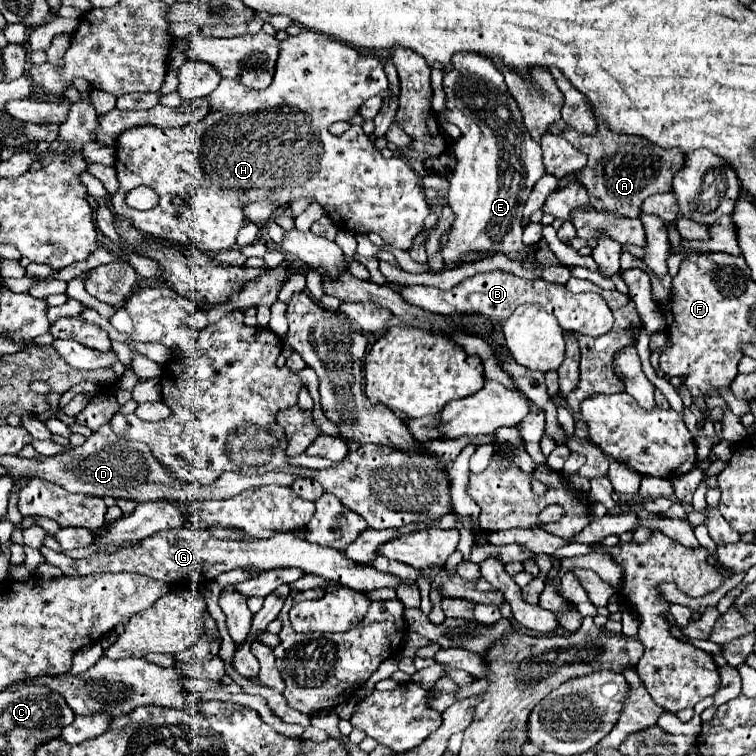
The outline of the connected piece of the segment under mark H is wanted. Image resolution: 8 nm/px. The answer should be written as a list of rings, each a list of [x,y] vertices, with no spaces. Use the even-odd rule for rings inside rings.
[[[301,29],[297,37],[281,41],[273,83],[267,89],[257,91],[237,85],[233,79],[223,79],[207,96],[211,111],[203,121],[175,129],[139,125],[123,131],[115,143],[115,169],[121,187],[111,195],[111,209],[143,233],[173,243],[191,243],[207,255],[217,255],[235,247],[237,233],[245,221],[243,207],[247,203],[271,199],[279,209],[285,209],[289,203],[307,197],[317,201],[339,229],[355,235],[377,233],[385,243],[405,251],[411,247],[413,237],[423,229],[425,215],[429,213],[419,177],[405,159],[397,155],[393,161],[383,159],[357,125],[351,125],[341,137],[329,133],[329,125],[335,121],[351,121],[359,113],[363,101],[375,95],[385,95],[385,89],[387,75],[377,55],[361,53],[317,31]],[[139,185],[147,185],[159,195],[159,205],[155,209],[137,211],[125,205],[127,191]],[[175,197],[181,197],[183,203],[173,205]]]

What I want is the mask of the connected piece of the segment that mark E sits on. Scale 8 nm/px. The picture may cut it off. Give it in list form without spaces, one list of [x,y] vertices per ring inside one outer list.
[[[455,55],[455,57],[453,57],[453,65],[455,65],[455,71],[445,73],[443,89],[445,89],[445,93],[447,93],[447,121],[449,121],[449,123],[455,123],[455,125],[461,129],[461,137],[455,141],[455,143],[457,143],[457,167],[453,167],[453,175],[449,175],[451,189],[449,189],[447,201],[449,201],[449,207],[453,209],[453,213],[455,213],[455,221],[453,221],[453,225],[451,225],[451,229],[449,229],[447,245],[441,249],[443,261],[445,261],[445,265],[449,265],[449,267],[461,267],[461,255],[463,255],[463,253],[483,253],[483,251],[495,253],[495,251],[507,251],[507,257],[513,259],[513,261],[523,261],[523,263],[525,263],[525,261],[531,261],[531,263],[533,263],[533,261],[535,261],[535,251],[521,241],[521,233],[523,233],[523,229],[521,229],[521,217],[523,217],[523,205],[525,205],[525,201],[527,201],[527,197],[529,197],[533,185],[535,185],[535,183],[541,179],[541,175],[545,173],[543,159],[541,159],[541,147],[539,147],[539,143],[535,143],[533,139],[529,139],[529,133],[525,131],[525,125],[523,125],[523,119],[521,119],[521,113],[519,113],[519,107],[517,107],[515,99],[511,97],[511,93],[509,93],[505,81],[503,81],[501,71],[499,71],[493,63],[489,63],[489,59],[485,59],[483,55]]]

